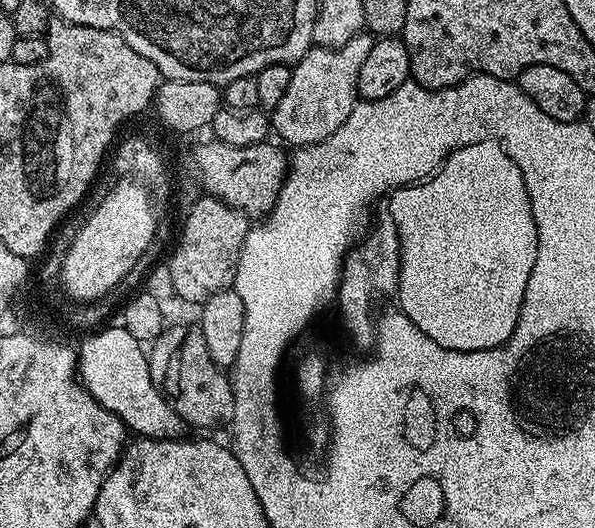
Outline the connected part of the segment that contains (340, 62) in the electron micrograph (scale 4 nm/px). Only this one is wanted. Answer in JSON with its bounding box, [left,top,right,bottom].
[272,32,375,147]

